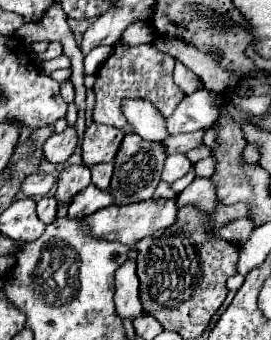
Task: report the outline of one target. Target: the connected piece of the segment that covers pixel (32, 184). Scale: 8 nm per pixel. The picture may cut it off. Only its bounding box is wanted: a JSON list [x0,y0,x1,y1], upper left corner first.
[20,173,56,197]

